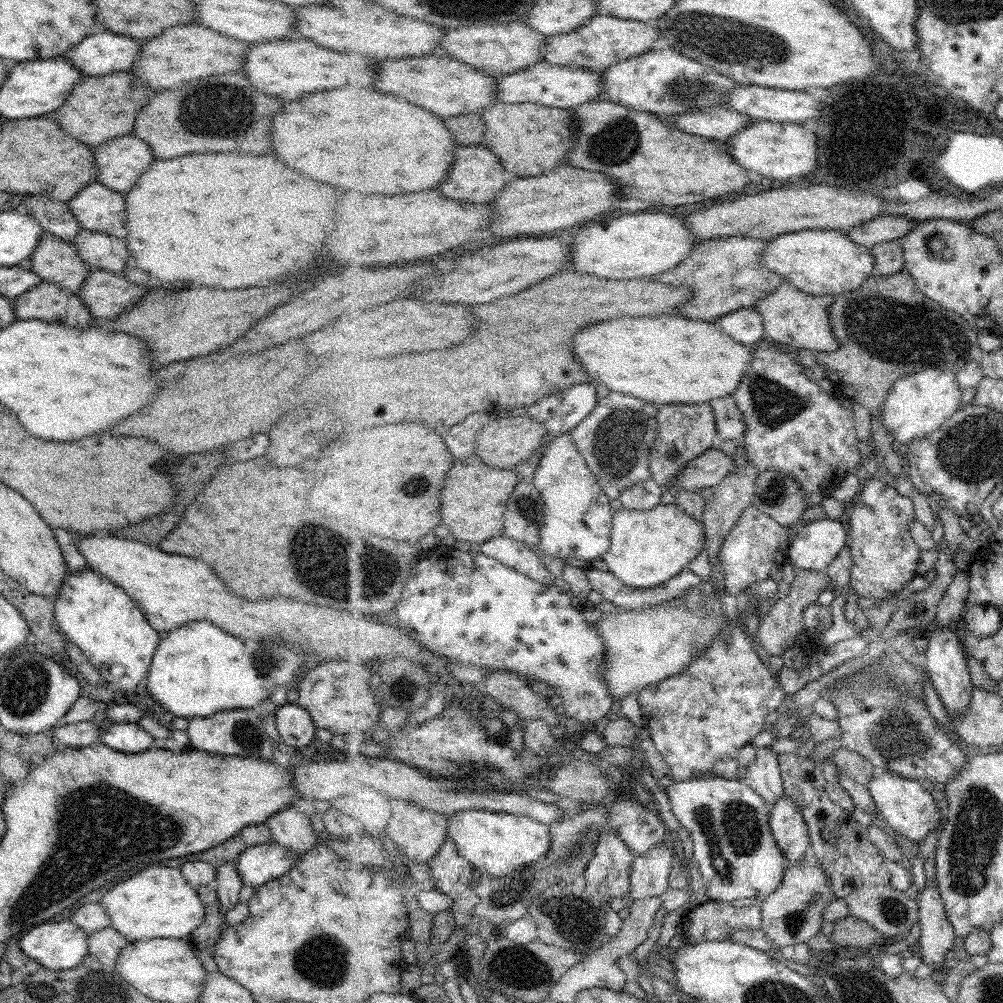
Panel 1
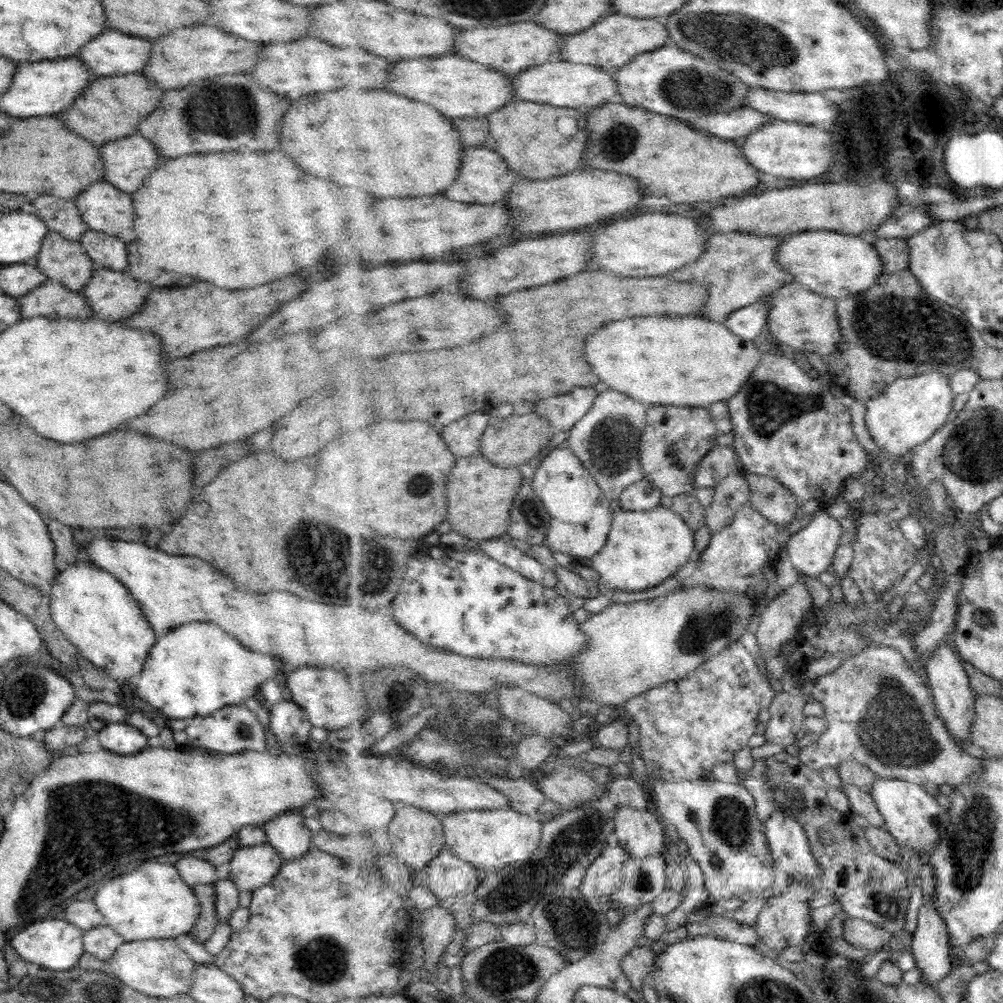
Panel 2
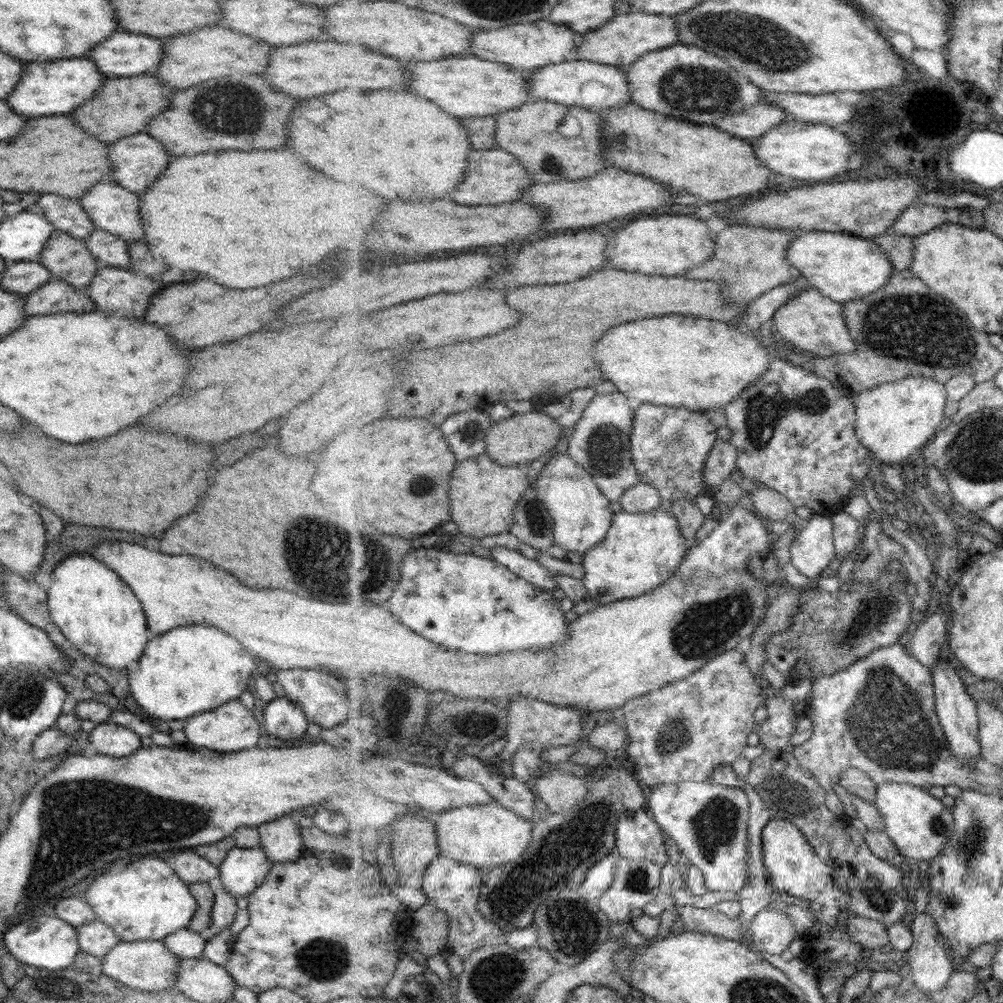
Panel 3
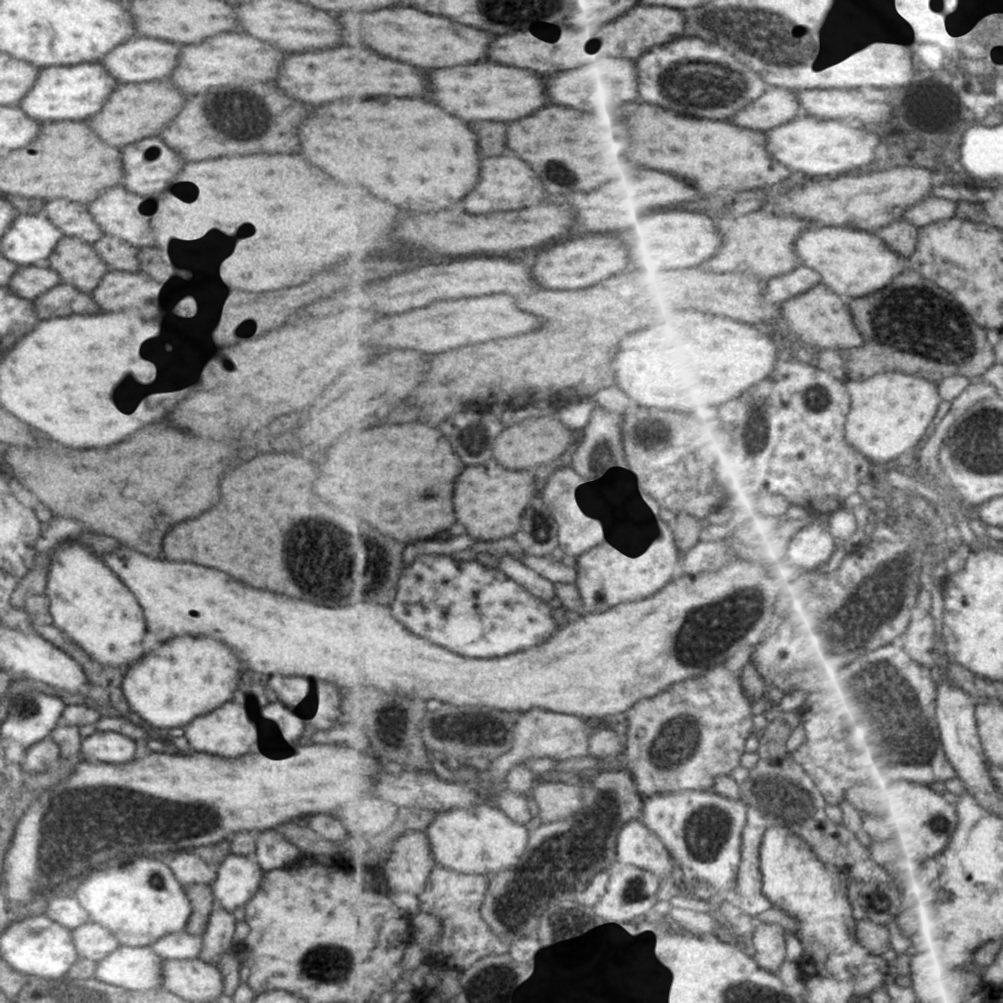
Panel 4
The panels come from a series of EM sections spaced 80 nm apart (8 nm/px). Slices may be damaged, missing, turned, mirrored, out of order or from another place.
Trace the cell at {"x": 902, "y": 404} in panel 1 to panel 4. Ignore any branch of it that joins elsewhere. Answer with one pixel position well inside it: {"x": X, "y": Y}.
{"x": 892, "y": 413}

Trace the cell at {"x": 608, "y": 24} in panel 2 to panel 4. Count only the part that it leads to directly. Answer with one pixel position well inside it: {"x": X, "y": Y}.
{"x": 647, "y": 26}

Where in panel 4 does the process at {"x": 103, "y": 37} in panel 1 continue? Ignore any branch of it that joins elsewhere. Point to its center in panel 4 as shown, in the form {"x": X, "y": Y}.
{"x": 141, "y": 60}

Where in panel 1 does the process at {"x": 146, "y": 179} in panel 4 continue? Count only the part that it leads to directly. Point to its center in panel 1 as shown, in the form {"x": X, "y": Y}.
{"x": 121, "y": 160}

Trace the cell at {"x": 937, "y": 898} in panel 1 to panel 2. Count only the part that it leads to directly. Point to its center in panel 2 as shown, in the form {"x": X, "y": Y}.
{"x": 932, "y": 943}

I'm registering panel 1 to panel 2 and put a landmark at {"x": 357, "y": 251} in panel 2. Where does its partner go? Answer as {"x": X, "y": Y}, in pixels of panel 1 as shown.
{"x": 357, "y": 251}

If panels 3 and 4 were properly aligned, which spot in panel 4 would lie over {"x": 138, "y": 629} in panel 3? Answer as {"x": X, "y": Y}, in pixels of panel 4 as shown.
{"x": 140, "y": 635}

